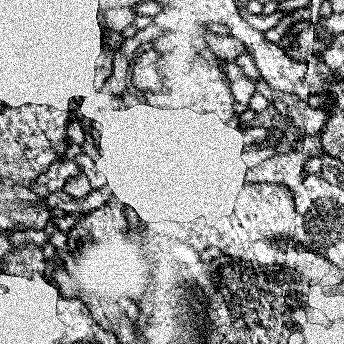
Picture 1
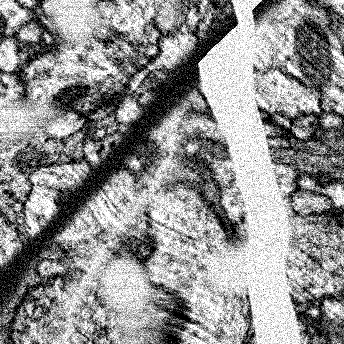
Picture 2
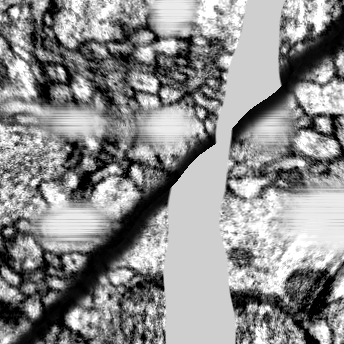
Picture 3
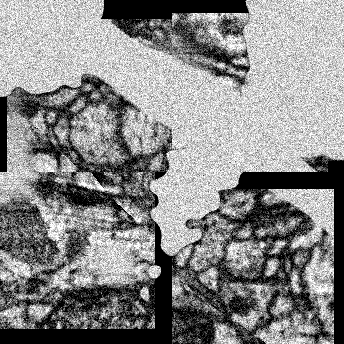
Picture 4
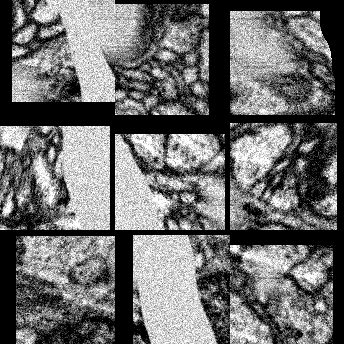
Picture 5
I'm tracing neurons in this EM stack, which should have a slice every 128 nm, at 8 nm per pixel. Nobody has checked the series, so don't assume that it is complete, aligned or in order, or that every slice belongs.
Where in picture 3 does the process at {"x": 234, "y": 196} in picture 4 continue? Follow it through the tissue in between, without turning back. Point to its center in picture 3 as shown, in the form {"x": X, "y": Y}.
{"x": 21, "y": 253}

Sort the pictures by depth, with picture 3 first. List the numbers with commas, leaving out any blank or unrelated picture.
3, 1, 4, 5, 2

